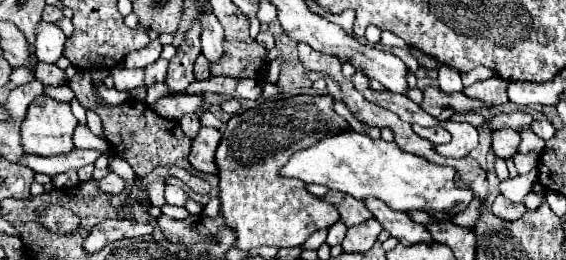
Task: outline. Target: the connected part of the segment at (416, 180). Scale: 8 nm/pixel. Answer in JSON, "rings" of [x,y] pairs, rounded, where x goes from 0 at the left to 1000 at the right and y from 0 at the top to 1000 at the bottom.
{"rings":[[[618,488],[597,519],[562,542],[544,573],[519,588],[512,619],[498,642],[498,681],[519,681],[537,704],[562,704],[587,735],[622,750],[629,765],[664,758],[696,812],[799,804],[802,819],[813,819],[834,773],[834,735],[809,727],[802,712],[806,696],[802,642],[767,635],[739,596],[710,581],[700,550],[657,535]]]}

